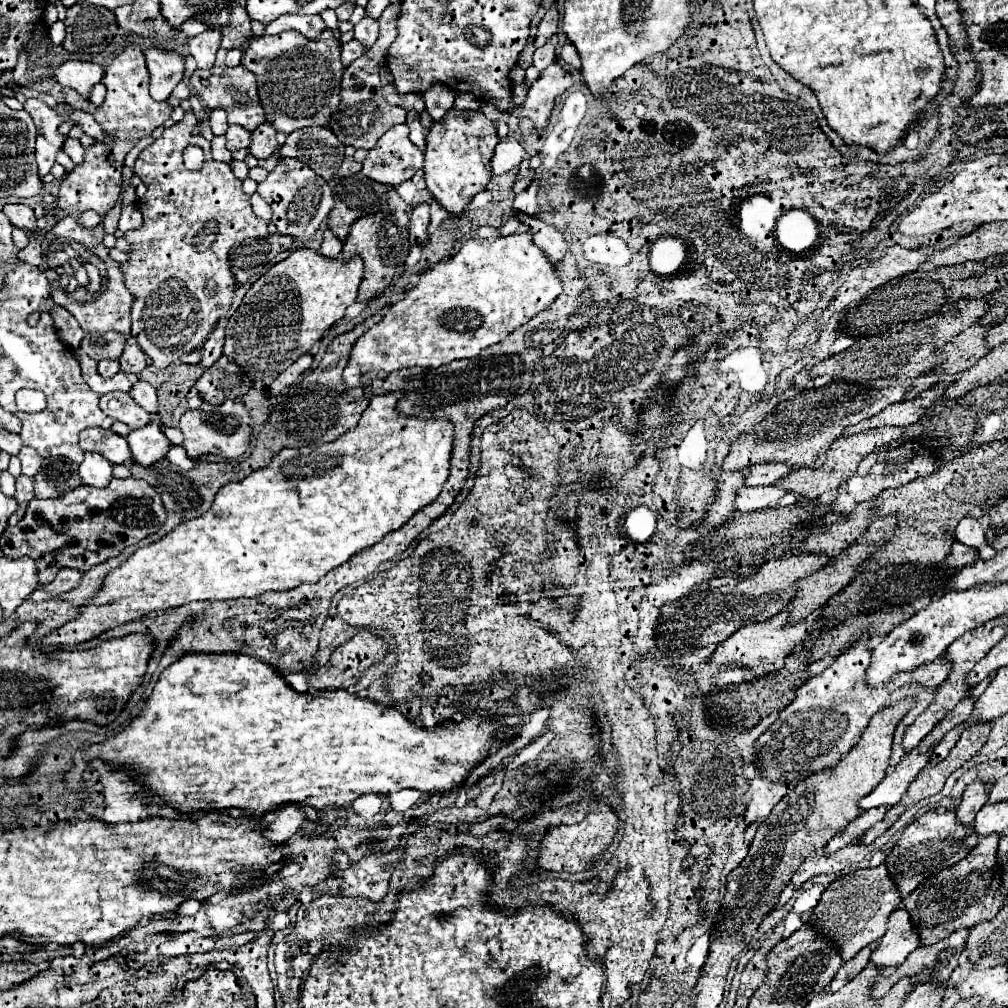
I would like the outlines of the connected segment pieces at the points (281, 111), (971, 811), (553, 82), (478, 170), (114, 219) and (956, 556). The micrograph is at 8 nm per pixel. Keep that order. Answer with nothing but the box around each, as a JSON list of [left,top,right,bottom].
[[242,29,344,133],[956,781,992,825],[518,63,572,129],[424,109,498,215],[104,203,122,233],[946,541,978,567]]

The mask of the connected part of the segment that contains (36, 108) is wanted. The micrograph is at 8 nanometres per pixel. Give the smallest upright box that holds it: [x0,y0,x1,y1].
[24,99,64,177]

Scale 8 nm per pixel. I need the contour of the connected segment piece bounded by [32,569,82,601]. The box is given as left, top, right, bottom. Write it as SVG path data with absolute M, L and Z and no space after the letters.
M62 569L58 573L58 577L48 583L48 585L40 585L34 593L32 593L32 599L34 601L44 601L44 599L52 599L52 597L58 597L66 591L72 591L80 585L82 581L82 573L76 571L76 569Z

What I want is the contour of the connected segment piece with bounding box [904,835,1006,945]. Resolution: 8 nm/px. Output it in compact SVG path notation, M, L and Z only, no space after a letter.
M996 835L982 837L982 841L962 861L932 875L904 899L904 909L910 913L910 919L924 945L934 945L962 927L970 929L982 921L994 919L1002 909L1006 893L1000 889L1000 871L996 861L998 841L1000 837Z

